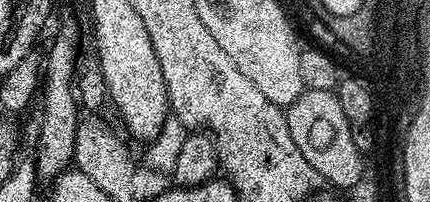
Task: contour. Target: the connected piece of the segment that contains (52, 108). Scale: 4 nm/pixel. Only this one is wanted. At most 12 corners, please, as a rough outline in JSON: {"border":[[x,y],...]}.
{"border":[[68,18],[46,54],[36,177],[74,162],[80,26]]}

